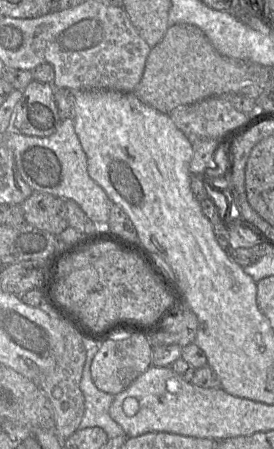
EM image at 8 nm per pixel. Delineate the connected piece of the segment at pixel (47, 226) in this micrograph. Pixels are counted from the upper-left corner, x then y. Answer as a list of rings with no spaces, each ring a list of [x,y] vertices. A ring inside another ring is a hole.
[[[33,192],[21,204],[25,222],[47,231],[59,234],[69,224],[64,199],[49,193]]]

